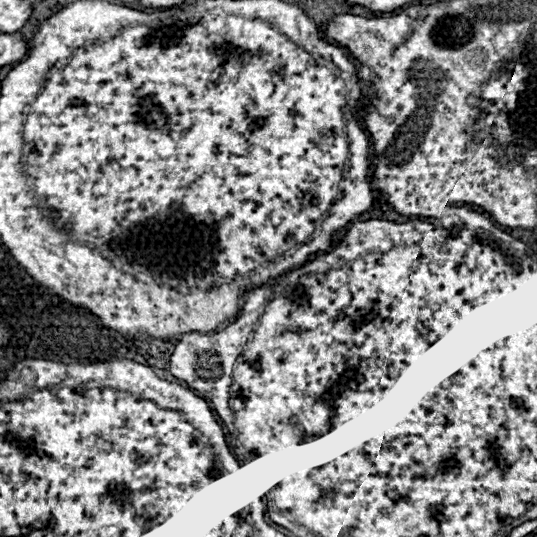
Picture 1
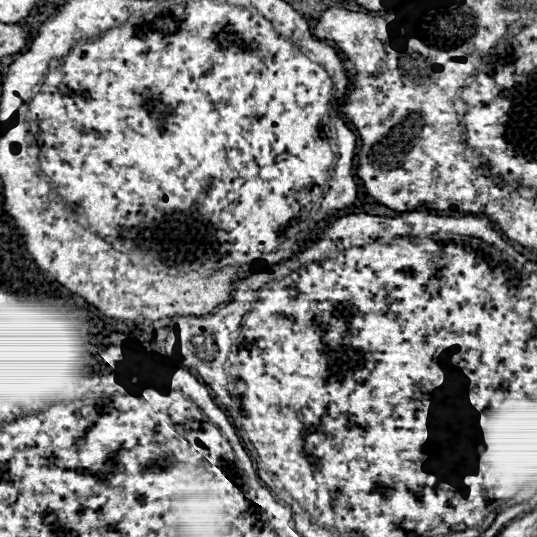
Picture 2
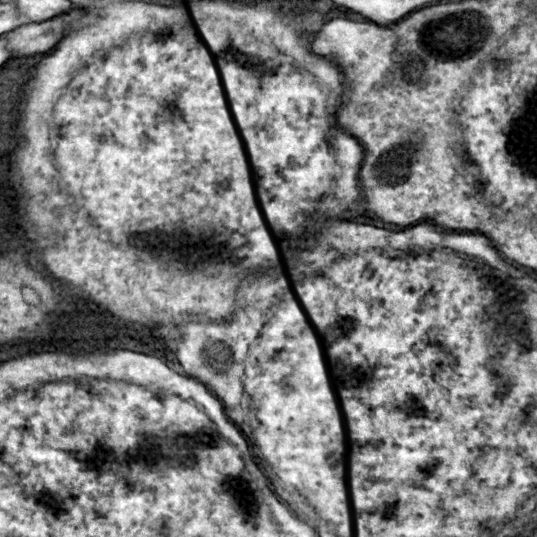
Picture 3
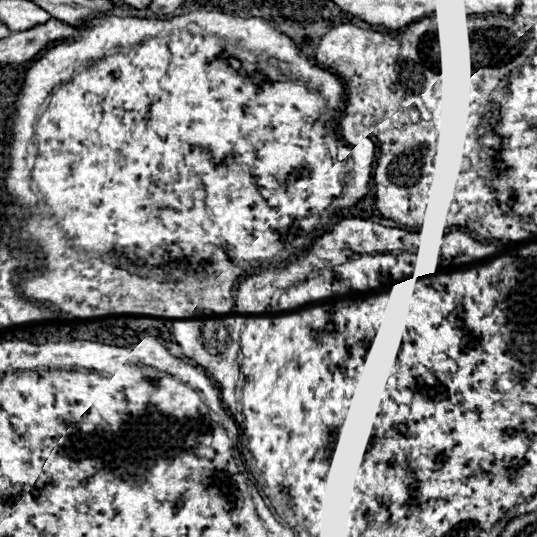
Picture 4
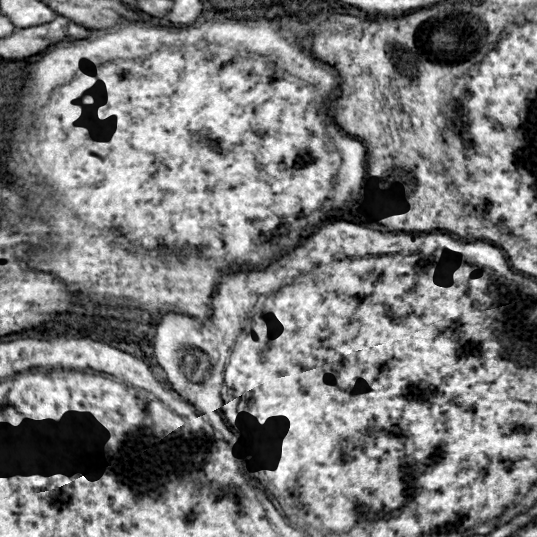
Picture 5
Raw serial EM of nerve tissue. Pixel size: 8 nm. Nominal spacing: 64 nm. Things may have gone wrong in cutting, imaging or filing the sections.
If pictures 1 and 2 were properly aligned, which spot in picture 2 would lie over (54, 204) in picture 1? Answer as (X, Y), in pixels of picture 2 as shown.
(61, 193)

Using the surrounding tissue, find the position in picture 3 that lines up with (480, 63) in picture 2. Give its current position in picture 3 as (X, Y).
(487, 69)

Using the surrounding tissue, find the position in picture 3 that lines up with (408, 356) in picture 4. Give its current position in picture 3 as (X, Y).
(381, 377)

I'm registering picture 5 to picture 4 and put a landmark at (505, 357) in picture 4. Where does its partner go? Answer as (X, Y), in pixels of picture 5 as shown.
(504, 360)

